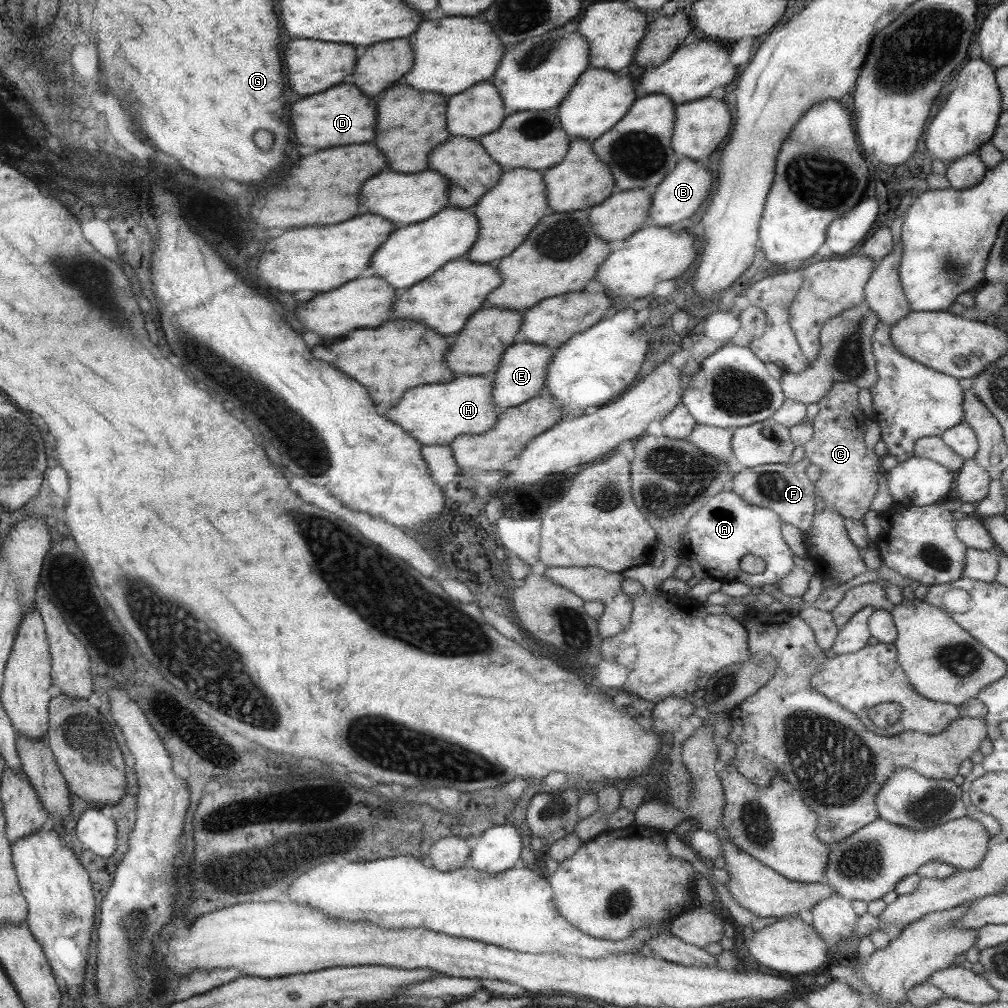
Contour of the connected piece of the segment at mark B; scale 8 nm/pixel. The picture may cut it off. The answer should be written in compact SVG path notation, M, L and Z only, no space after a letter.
M680 157L676 168L667 174L665 180L652 193L649 223L669 227L684 218L690 218L708 198L712 184L714 184L714 176L712 176L712 165L709 161L701 162L688 157Z

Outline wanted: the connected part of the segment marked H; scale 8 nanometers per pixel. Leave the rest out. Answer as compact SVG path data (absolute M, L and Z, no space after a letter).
M455 375L446 384L410 388L386 414L422 445L449 445L457 436L477 435L496 426L500 408L493 401L493 375Z

